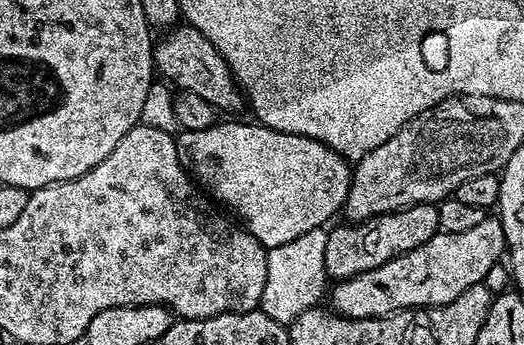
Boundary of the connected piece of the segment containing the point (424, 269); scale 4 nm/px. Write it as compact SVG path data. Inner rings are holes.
M486 218L462 234L439 231L430 242L418 246L418 250L410 250L366 274L333 283L330 308L355 320L391 316L393 312L414 308L437 308L446 302L454 302L462 290L483 284L486 274L490 274L490 266L501 263L505 256L506 234L499 219Z

